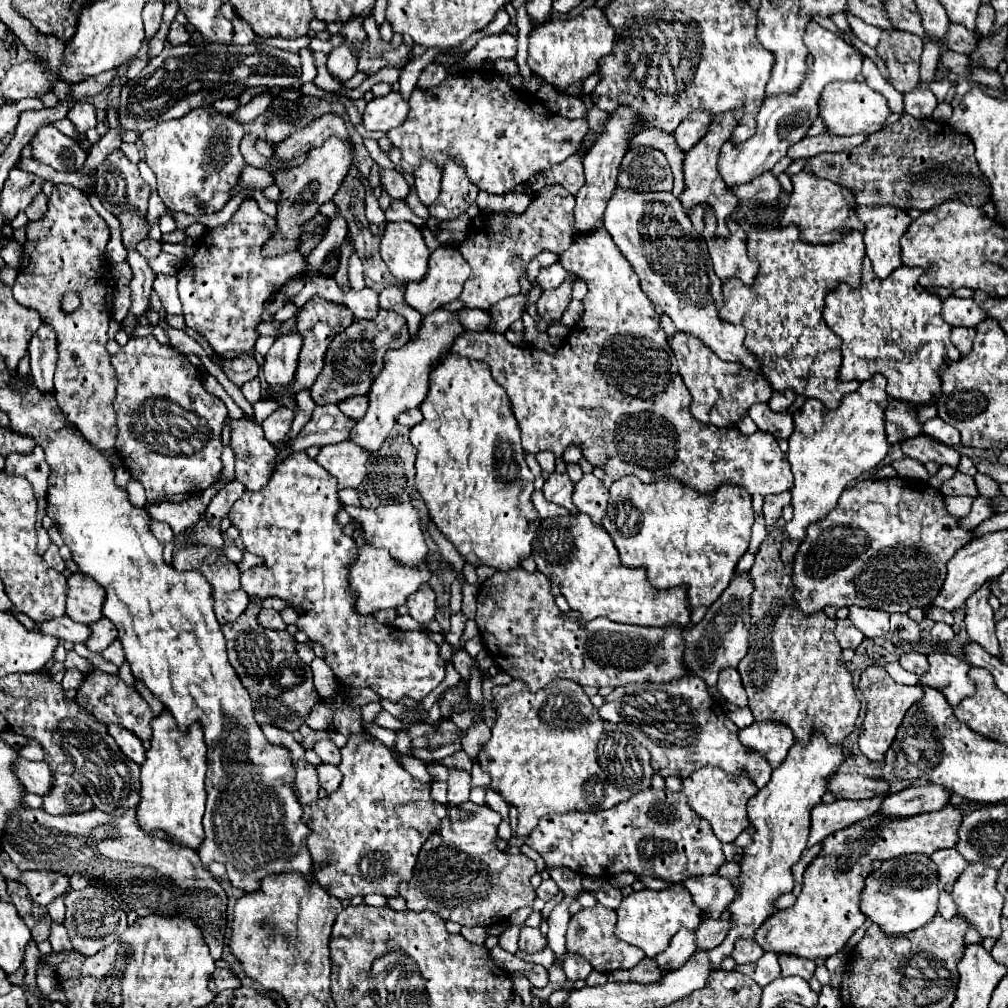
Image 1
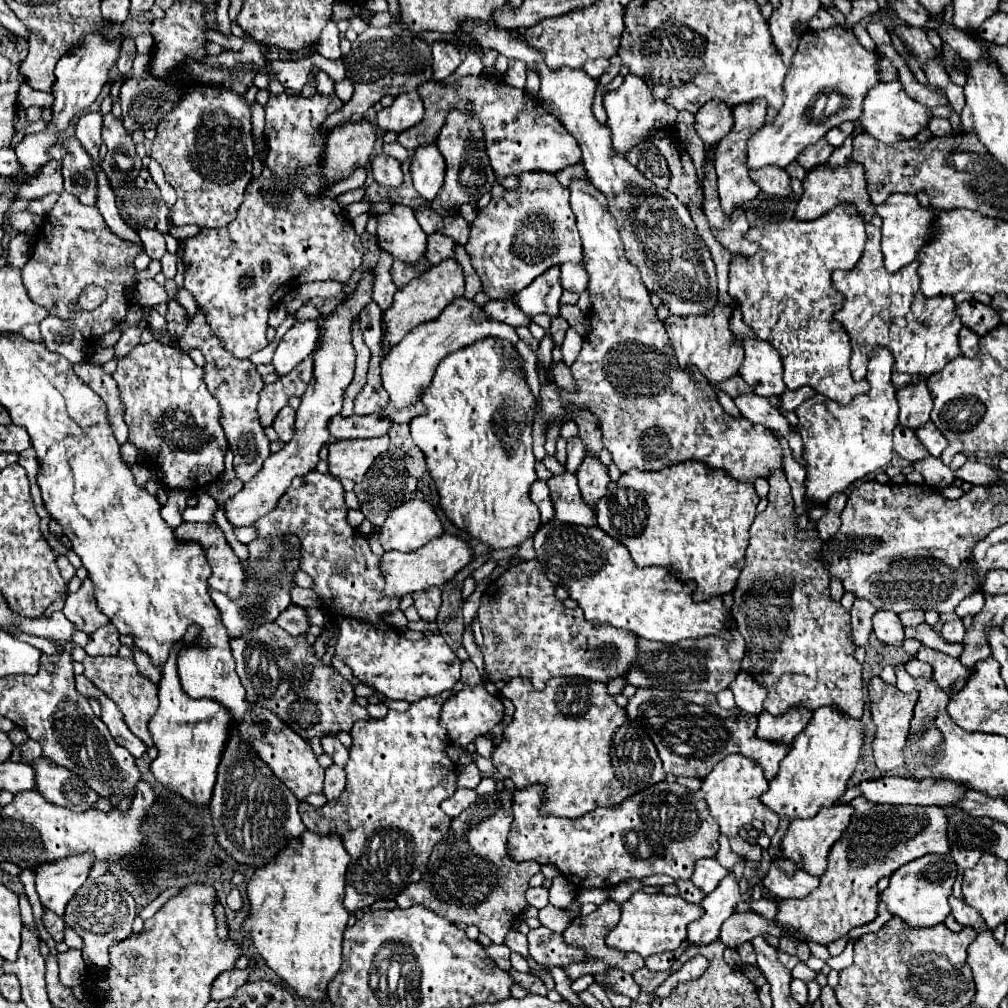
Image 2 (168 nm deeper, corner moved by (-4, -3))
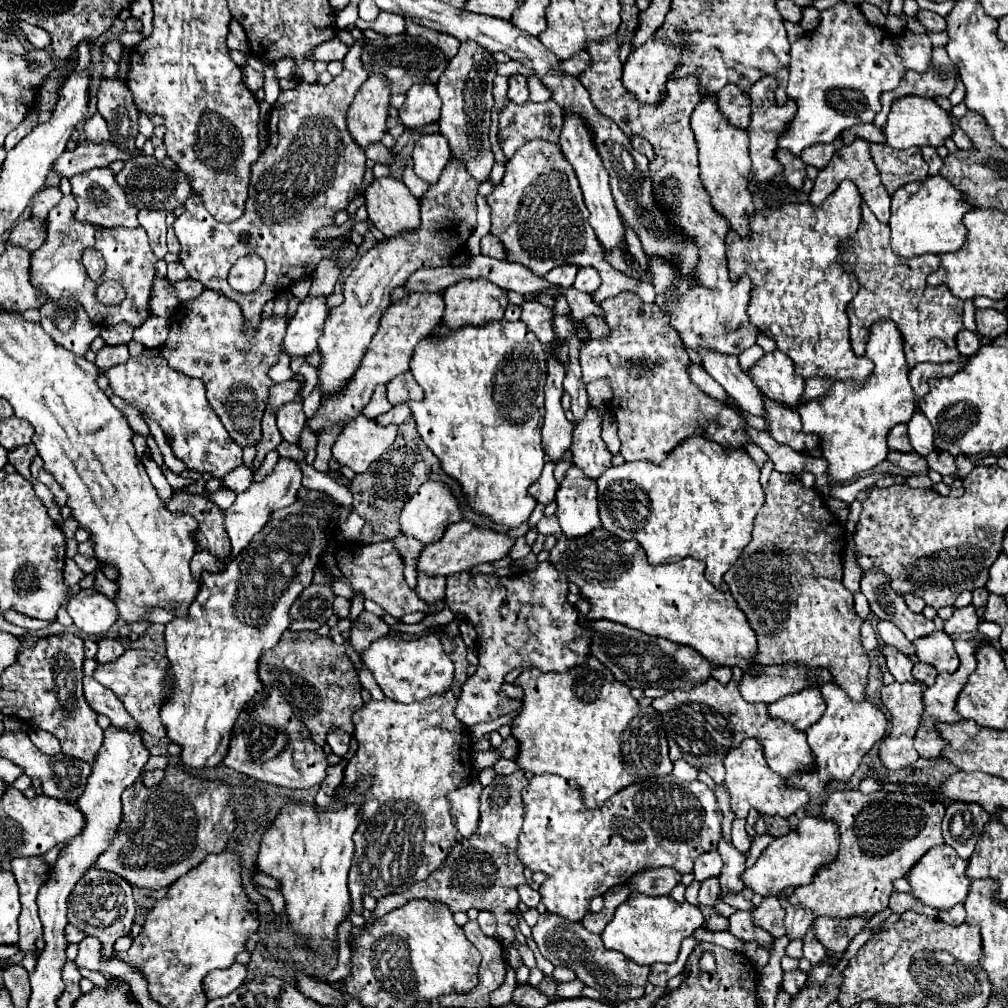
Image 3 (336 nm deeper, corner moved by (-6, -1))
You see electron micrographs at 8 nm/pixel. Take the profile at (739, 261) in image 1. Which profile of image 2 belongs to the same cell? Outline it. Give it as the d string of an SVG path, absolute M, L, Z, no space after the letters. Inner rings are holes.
M706 146L704 154L706 154L706 158L704 158L704 180L702 180L702 188L704 188L704 204L702 204L702 208L704 208L704 214L706 214L708 222L710 222L712 234L732 254L752 256L758 250L758 244L748 242L744 238L748 228L750 228L744 210L734 208L734 214L730 214L730 216L726 216L722 212L718 190L716 190L714 162L710 162L710 158L714 156L714 146Z

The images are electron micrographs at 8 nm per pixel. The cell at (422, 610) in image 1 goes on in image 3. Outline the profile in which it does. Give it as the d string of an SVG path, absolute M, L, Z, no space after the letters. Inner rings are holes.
M418 576L418 586L416 594L426 602L426 604L436 604L444 600L444 590L446 590L446 578L442 576Z

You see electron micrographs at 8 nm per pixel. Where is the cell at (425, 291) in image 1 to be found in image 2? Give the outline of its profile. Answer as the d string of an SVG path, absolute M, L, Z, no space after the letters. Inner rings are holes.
M444 260L436 264L432 270L424 272L420 278L414 278L414 282L408 282L404 288L400 288L394 296L392 306L382 314L384 322L384 336L382 336L382 358L394 344L398 344L412 328L416 328L422 322L436 320L440 312L458 296L464 294L464 274L462 266L456 260Z

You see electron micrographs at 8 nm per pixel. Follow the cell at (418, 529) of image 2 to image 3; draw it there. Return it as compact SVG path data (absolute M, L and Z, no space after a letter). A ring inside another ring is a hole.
M428 482L428 484L422 484L416 492L416 496L412 496L402 512L400 512L400 532L404 536L410 536L410 538L416 538L420 540L422 544L434 544L436 540L440 540L440 536L444 536L444 530L448 524L452 522L460 522L462 516L460 516L460 508L458 508L458 502L456 498L452 496L452 492L448 490L448 486L440 484L440 482Z

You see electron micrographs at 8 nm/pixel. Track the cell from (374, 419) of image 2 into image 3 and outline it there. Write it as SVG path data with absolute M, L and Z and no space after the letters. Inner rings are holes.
M398 404L398 406L394 406L390 412L386 412L384 416L378 416L376 418L376 422L380 424L380 426L390 426L390 424L402 424L406 418L410 418L410 408L406 406L406 404Z

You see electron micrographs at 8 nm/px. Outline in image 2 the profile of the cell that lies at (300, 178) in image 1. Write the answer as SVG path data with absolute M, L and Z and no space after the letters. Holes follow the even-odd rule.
M368 120L344 122L330 130L324 160L320 162L328 182L340 182L356 168L366 166L376 142L376 126Z

